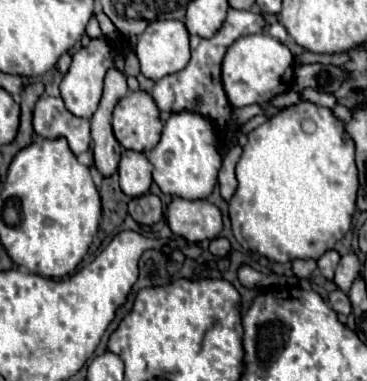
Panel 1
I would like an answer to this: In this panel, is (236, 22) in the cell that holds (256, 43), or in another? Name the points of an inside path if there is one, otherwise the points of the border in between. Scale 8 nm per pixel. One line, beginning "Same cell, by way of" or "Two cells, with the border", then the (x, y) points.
Two cells, with the border (232, 109), (222, 85), (223, 58), (229, 46), (235, 40), (243, 36), (262, 32)

